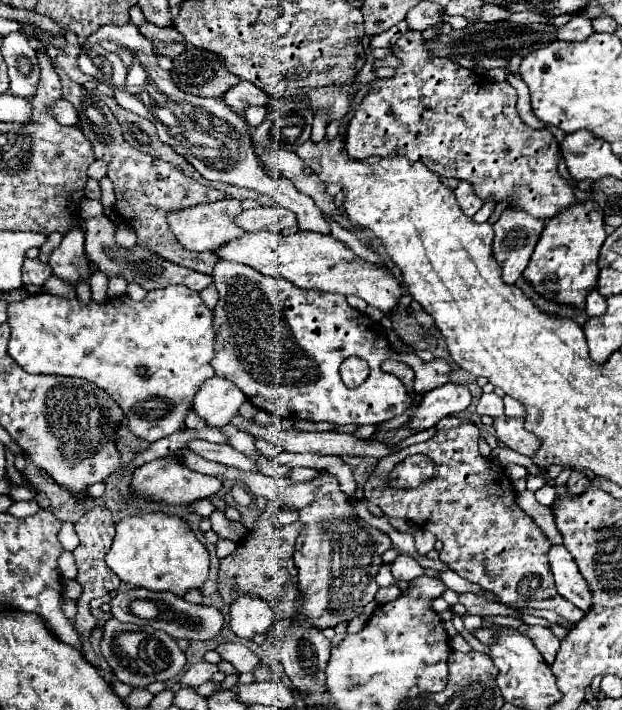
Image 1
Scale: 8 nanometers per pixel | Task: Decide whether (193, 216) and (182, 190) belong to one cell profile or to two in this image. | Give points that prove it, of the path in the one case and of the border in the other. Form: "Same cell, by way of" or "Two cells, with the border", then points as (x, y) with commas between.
Two cells, with the border (213, 252), (188, 251), (172, 233), (166, 215), (169, 213), (169, 210), (180, 210), (187, 208), (187, 206), (219, 201), (228, 197)

